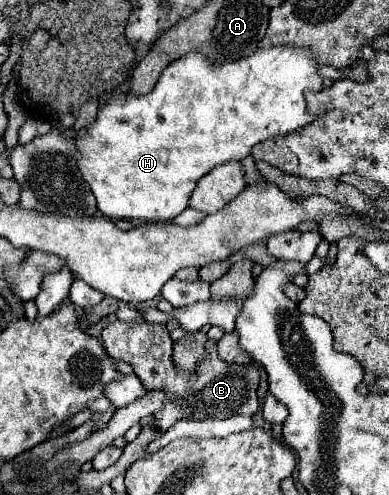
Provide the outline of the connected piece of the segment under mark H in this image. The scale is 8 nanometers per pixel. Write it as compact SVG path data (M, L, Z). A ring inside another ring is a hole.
M298 46L262 48L222 66L210 64L202 54L186 54L164 68L150 94L120 94L112 98L98 110L98 118L88 132L76 138L78 166L98 200L100 212L108 218L142 218L154 222L178 216L188 208L188 198L196 182L212 168L228 160L244 160L254 144L294 132L312 120L304 92L324 88L324 78L316 72L316 66L312 52Z

